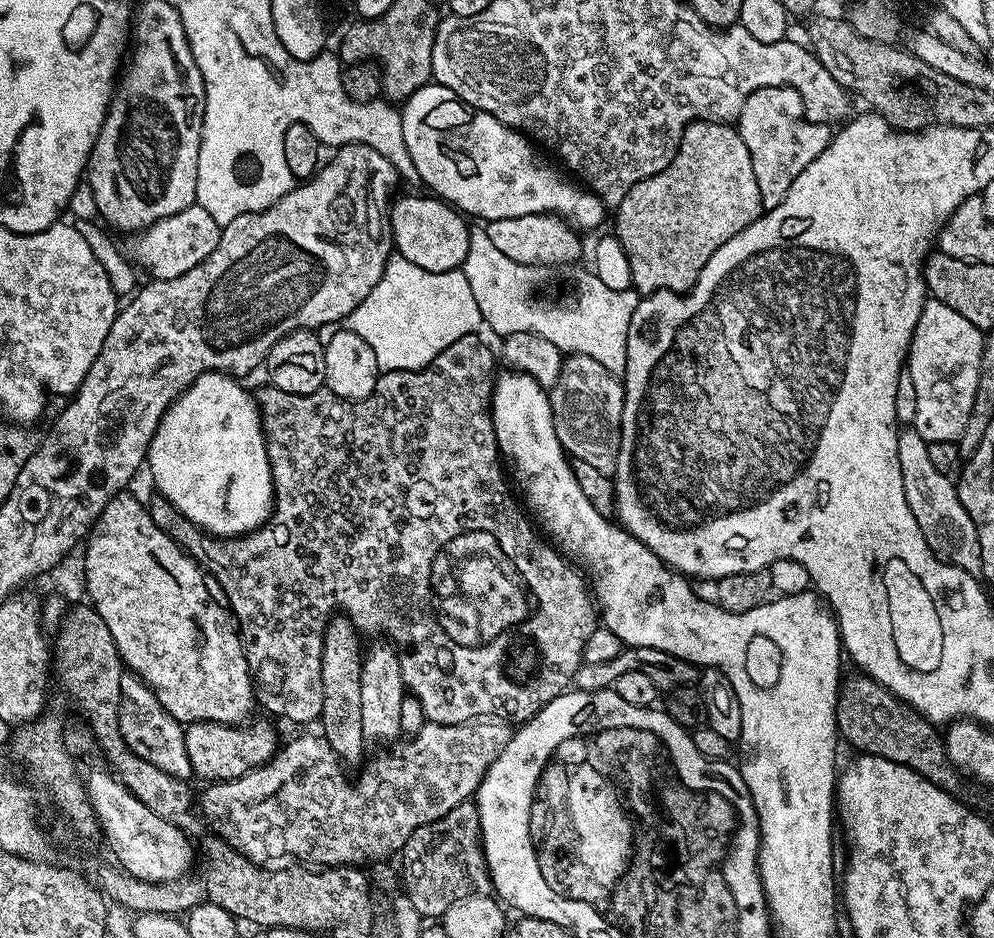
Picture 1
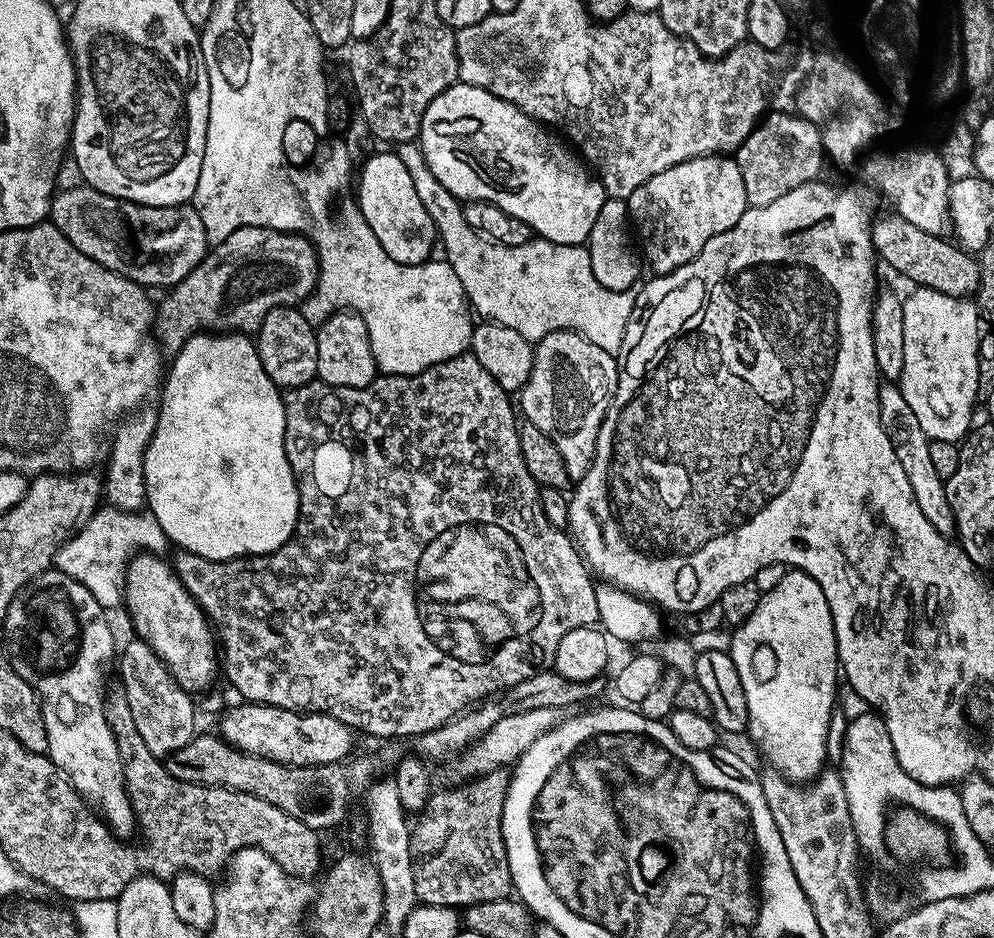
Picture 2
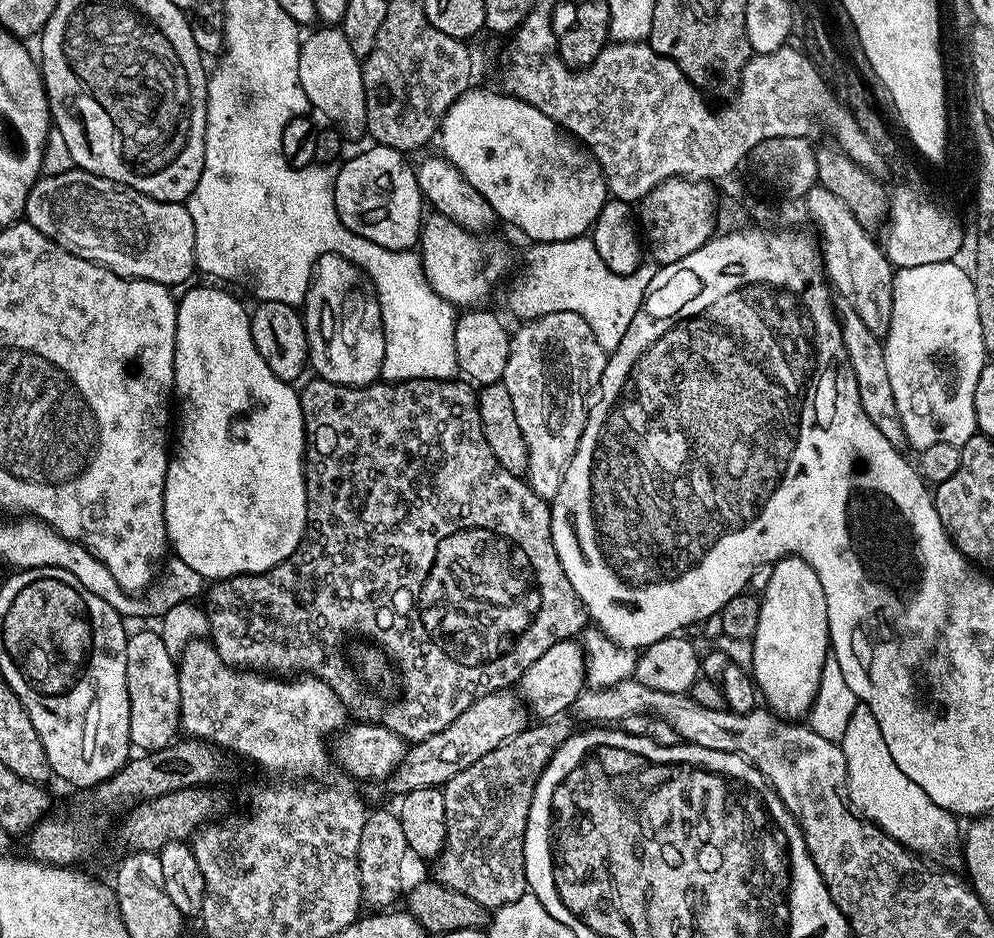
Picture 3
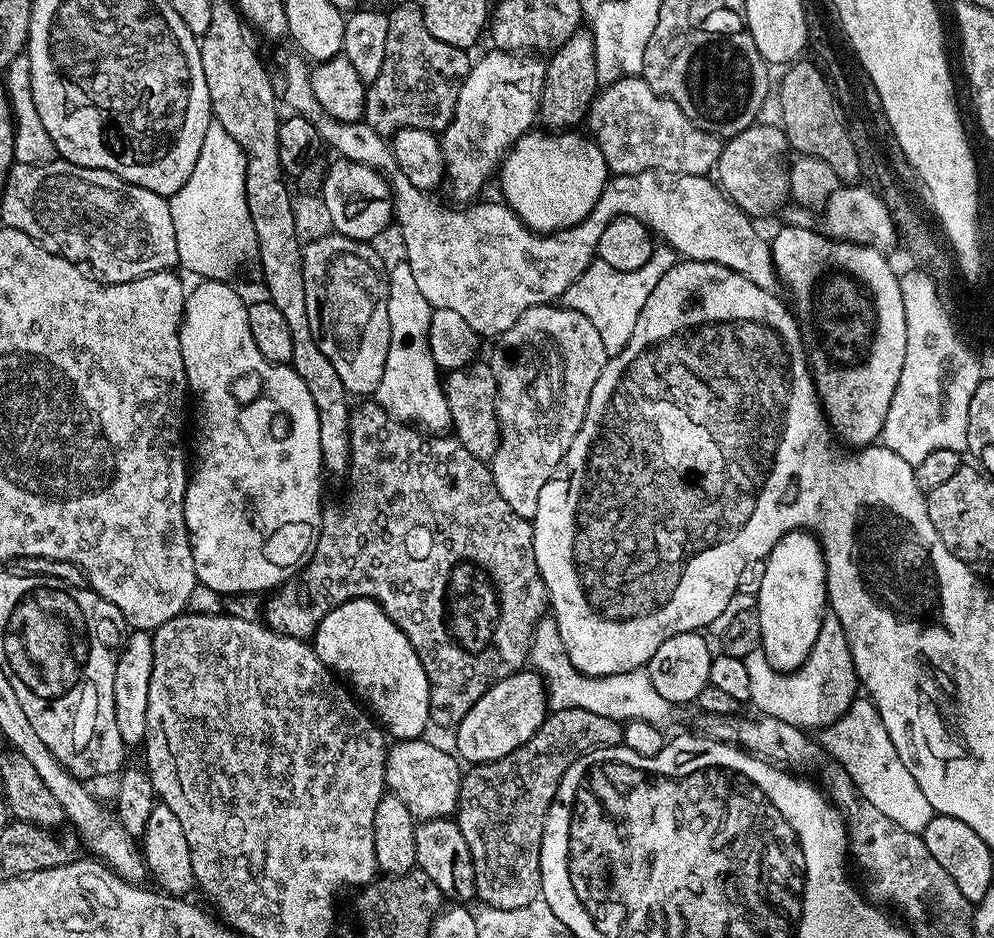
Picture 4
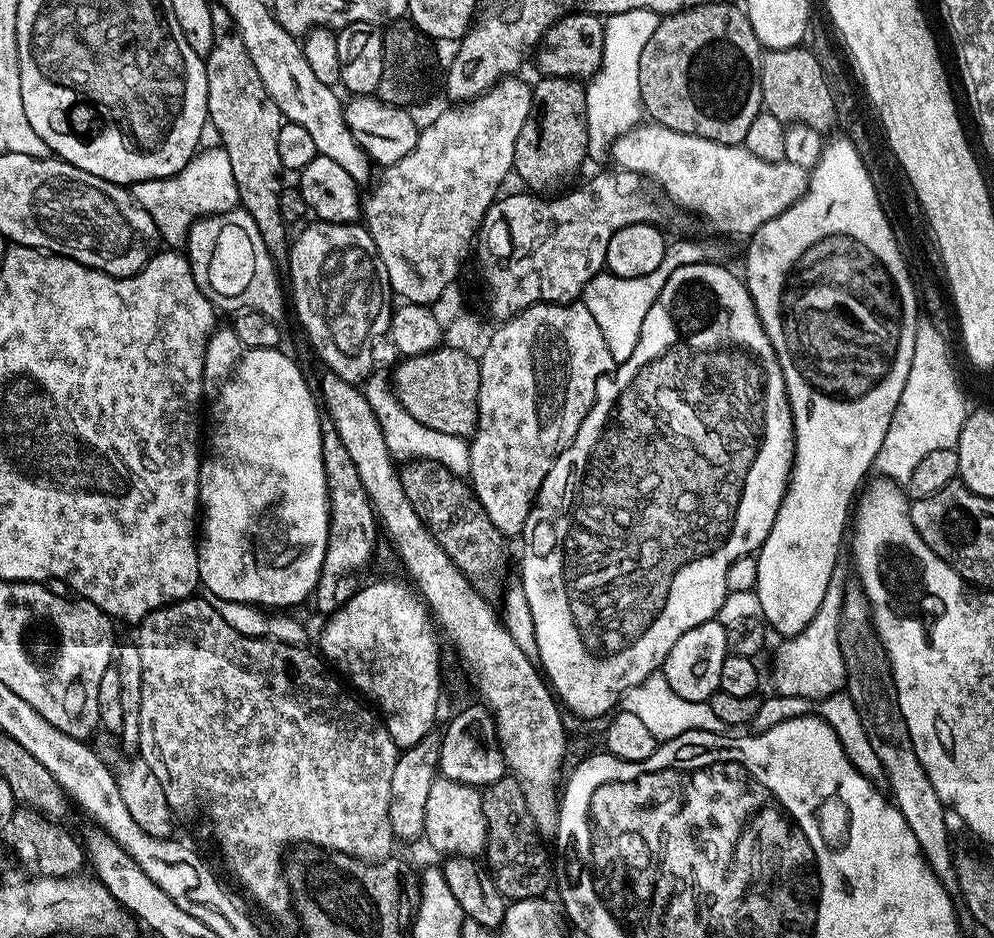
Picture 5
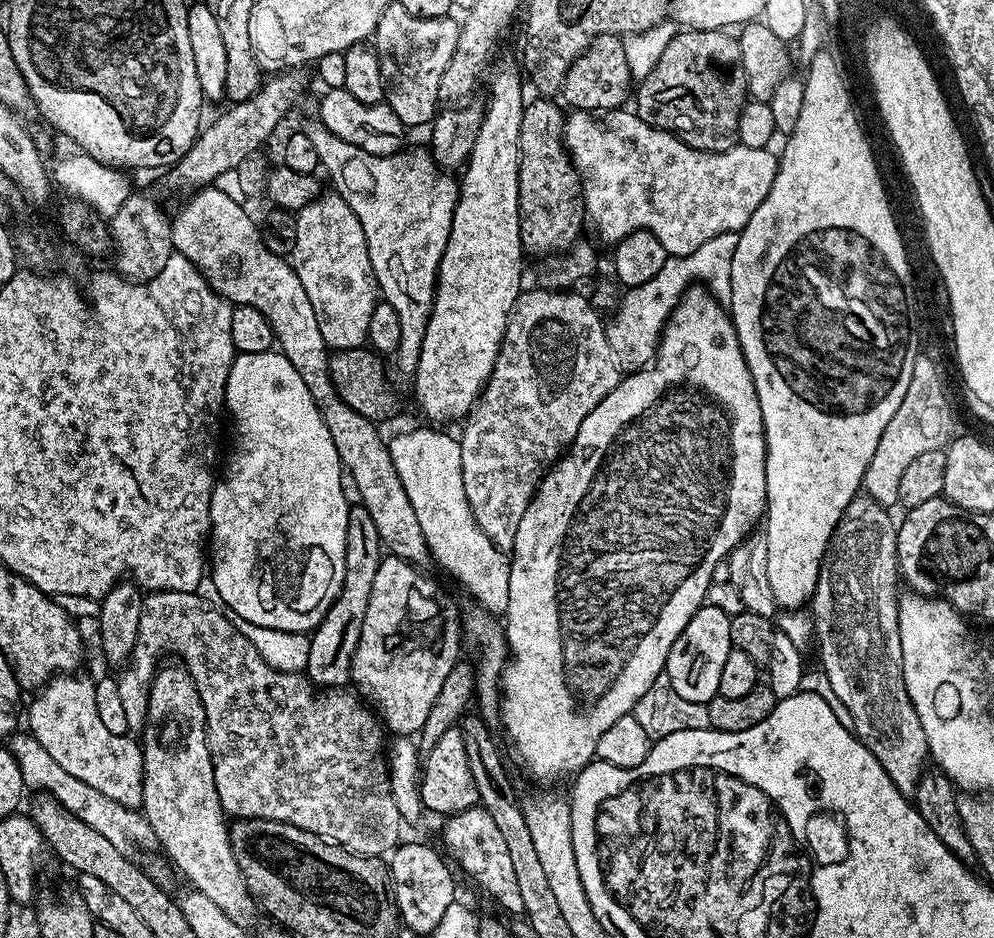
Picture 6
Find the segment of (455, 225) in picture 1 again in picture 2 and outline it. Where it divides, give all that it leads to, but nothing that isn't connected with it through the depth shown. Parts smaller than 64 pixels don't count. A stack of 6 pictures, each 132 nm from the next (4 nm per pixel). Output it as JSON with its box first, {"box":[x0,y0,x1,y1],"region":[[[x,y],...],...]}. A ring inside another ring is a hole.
{"box":[354,151,438,264],"region":[[[395,151],[378,152],[369,155],[363,161],[365,164],[358,168],[360,185],[357,183],[354,188],[355,201],[367,226],[374,230],[374,238],[378,238],[382,250],[386,250],[394,262],[423,264],[433,255],[432,247],[435,249],[438,244],[434,222],[430,214],[426,214],[416,180],[410,178],[410,170],[406,170],[399,154]]]}

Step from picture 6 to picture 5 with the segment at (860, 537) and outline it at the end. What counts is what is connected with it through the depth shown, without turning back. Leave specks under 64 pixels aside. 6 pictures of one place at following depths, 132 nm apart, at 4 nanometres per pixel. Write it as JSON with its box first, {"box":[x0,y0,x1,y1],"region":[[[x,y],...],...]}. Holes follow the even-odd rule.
{"box":[839,586,946,861],"region":[[[848,586],[845,590],[839,639],[842,658],[845,659],[846,693],[853,700],[854,709],[857,710],[858,718],[865,728],[866,737],[881,763],[883,775],[888,778],[888,784],[892,787],[891,799],[902,814],[902,818],[906,818],[906,826],[914,830],[914,838],[918,838],[918,846],[927,861],[930,858],[928,840],[934,842],[934,826],[930,826],[930,816],[926,816],[926,808],[938,808],[938,818],[946,818],[946,809],[938,798],[934,786],[930,786],[930,778],[922,762],[918,762],[918,756],[914,754],[910,730],[906,730],[906,722],[898,706],[892,667],[876,629],[872,626],[868,599],[864,597],[864,591],[859,586]]]}

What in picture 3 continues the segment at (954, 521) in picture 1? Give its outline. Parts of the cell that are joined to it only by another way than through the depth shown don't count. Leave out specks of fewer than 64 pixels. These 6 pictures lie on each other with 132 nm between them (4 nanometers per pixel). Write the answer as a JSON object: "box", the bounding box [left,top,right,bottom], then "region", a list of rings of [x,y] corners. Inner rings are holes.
{"box":[830,286,908,449],"region":[[[831,286],[830,294],[842,330],[843,344],[846,346],[848,360],[854,370],[855,381],[858,382],[859,401],[862,402],[863,412],[870,418],[870,422],[878,426],[878,430],[885,435],[887,441],[890,441],[895,448],[905,449],[908,444],[905,438],[905,428],[902,426],[894,403],[894,392],[891,389],[890,376],[886,369],[883,343],[879,337],[876,337],[863,325],[862,318],[855,313],[856,308],[853,308],[852,301],[848,300],[840,287]]]}

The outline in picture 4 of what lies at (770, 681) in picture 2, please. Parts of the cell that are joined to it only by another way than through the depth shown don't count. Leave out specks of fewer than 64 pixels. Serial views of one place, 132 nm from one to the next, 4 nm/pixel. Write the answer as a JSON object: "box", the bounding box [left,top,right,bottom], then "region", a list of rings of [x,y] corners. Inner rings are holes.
{"box":[756,530,829,672],"region":[[[801,530],[786,534],[770,550],[764,560],[766,574],[762,574],[762,587],[756,595],[756,609],[762,622],[762,638],[760,646],[764,649],[770,666],[780,672],[793,672],[806,662],[807,655],[817,641],[818,632],[822,628],[821,620],[829,611],[828,579],[826,578],[826,562],[824,552],[820,548],[819,539],[811,531]]]}

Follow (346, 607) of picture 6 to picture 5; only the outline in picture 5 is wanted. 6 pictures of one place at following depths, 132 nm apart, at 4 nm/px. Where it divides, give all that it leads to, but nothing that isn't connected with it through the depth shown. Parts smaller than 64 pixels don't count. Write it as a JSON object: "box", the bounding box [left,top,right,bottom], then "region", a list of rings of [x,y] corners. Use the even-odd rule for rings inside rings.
{"box":[314,419,378,614],"region":[[[321,419],[320,433],[322,434],[322,466],[326,470],[326,490],[328,491],[328,541],[326,558],[322,558],[322,570],[316,583],[314,601],[316,600],[318,611],[331,614],[343,608],[346,602],[350,602],[353,594],[362,587],[360,575],[372,560],[372,551],[376,548],[376,532],[378,536],[378,521],[376,512],[372,509],[372,500],[366,494],[362,480],[358,478],[358,466],[354,466],[350,454],[346,454],[346,446],[342,446],[342,438],[338,438],[338,430],[334,430],[331,420]]]}

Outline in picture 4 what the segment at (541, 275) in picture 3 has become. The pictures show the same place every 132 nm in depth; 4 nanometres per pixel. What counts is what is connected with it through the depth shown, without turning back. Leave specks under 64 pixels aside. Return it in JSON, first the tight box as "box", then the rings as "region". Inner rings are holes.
{"box":[563,246,678,357],"region":[[[669,246],[653,247],[650,262],[646,262],[646,266],[638,266],[638,270],[629,272],[614,270],[614,266],[597,258],[564,291],[563,307],[590,318],[590,322],[594,322],[594,330],[598,330],[598,338],[602,338],[602,346],[609,357],[617,356],[626,346],[626,342],[630,342],[630,334],[634,334],[634,326],[638,326],[638,314],[642,314],[642,306],[646,306],[646,298],[654,294],[654,286],[658,286],[660,279],[677,262],[678,253]]]}

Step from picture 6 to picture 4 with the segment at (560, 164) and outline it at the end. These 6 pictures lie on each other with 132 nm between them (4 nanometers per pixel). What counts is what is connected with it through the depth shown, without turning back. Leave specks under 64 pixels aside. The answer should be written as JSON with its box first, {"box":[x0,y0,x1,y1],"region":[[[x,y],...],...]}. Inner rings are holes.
{"box":[538,30,598,130],"region":[[[577,30],[566,43],[551,53],[550,59],[552,61],[548,60],[546,64],[538,120],[548,130],[572,130],[577,127],[579,120],[581,123],[587,117],[588,107],[598,91],[596,43],[592,40],[591,31]]]}

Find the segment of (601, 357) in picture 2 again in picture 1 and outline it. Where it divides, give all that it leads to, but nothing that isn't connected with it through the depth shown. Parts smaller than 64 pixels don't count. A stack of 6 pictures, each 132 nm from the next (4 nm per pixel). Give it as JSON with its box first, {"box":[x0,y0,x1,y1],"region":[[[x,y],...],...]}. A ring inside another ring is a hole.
{"box":[548,352,624,473],"region":[[[574,352],[563,357],[558,382],[548,392],[548,401],[554,418],[554,434],[558,434],[565,453],[572,460],[590,462],[597,470],[615,473],[624,405],[621,377],[594,362],[594,358]]]}

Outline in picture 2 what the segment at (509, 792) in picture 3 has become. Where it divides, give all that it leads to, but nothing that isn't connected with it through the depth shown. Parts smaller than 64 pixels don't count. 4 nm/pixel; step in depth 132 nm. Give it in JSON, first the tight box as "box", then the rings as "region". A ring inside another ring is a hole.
{"box":[410,768,513,908],"region":[[[505,768],[477,776],[454,788],[433,791],[419,820],[411,827],[410,854],[415,870],[415,894],[421,905],[465,908],[478,902],[509,899],[513,893],[509,858],[502,836],[502,812],[511,773]]]}

